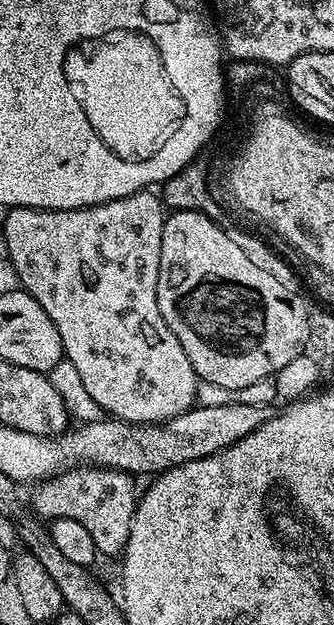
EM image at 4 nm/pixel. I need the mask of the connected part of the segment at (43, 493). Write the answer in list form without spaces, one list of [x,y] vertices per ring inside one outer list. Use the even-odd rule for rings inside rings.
[[[78,467],[69,470],[67,473],[60,473],[57,477],[50,477],[49,480],[40,482],[33,493],[31,508],[34,514],[41,519],[52,519],[54,517],[66,517],[75,519],[91,531],[91,539],[95,539],[95,547],[98,554],[117,553],[124,554],[127,535],[131,535],[131,523],[133,513],[137,509],[139,500],[139,485],[135,482],[134,474],[125,473],[121,469],[108,467]]]

